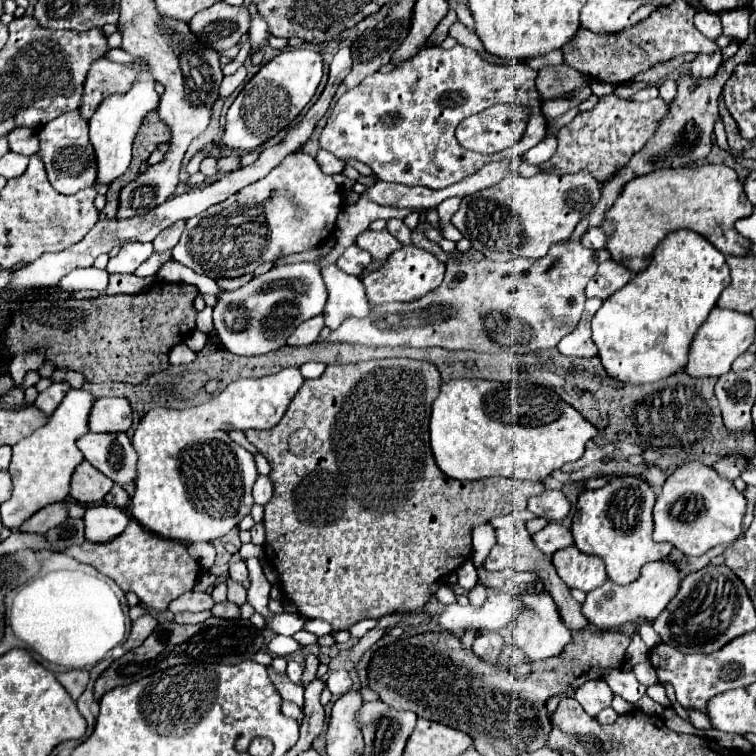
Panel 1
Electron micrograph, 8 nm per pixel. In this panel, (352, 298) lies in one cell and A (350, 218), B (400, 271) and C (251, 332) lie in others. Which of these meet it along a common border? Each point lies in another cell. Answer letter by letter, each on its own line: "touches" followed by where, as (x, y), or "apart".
A: touches (328, 265)
B: touches (365, 293)
C: touches (326, 290)

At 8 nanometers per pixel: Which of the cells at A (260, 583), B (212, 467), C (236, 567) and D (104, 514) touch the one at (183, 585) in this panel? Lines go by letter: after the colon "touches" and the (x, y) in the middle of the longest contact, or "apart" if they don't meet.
A: apart
B: touches (156, 533)
C: apart
D: touches (108, 539)

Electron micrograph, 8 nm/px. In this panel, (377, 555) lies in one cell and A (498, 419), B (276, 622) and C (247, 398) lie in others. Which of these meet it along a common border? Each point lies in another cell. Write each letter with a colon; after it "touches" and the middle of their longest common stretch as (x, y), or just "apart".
A: touches (454, 477)
B: touches (301, 616)
C: touches (283, 414)

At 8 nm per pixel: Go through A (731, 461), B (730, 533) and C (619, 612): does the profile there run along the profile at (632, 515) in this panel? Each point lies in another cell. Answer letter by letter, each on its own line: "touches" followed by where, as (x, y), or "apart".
A: apart
B: touches (653, 528)
C: touches (638, 573)

